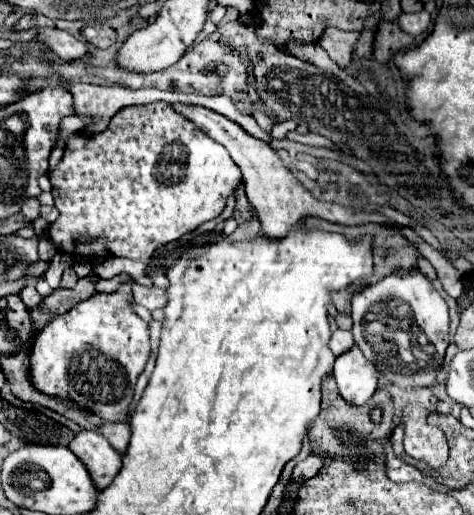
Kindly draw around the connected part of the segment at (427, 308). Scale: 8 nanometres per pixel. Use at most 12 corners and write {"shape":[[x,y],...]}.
{"shape":[[421,272],[391,274],[353,296],[353,312],[401,300],[445,356],[449,308]]}

